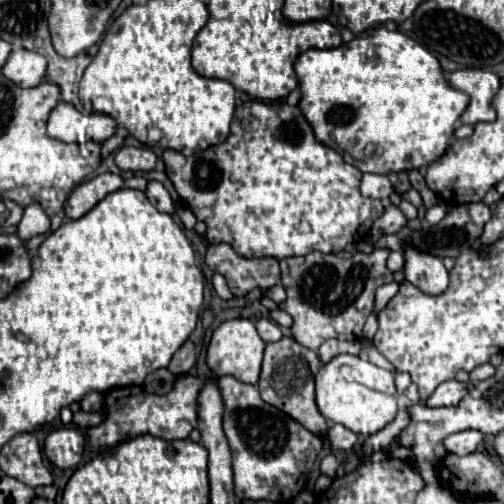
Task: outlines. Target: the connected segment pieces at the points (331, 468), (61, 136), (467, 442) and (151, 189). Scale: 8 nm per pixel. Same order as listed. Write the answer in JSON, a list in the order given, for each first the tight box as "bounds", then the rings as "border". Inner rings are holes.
[{"bounds":[321,454,339,478],"border":[[[333,454],[325,456],[325,458],[321,460],[321,474],[329,476],[329,478],[335,478],[335,474],[337,474],[337,466],[339,466],[339,462],[337,462],[337,458],[335,458]]]},{"bounds":[47,100,95,143],"border":[[[61,100],[59,106],[55,106],[55,110],[51,110],[51,118],[47,120],[47,136],[65,143],[95,142],[85,136],[79,138],[79,142],[77,142],[77,130],[81,124],[81,116],[89,116],[89,114],[83,114],[73,104]]]},{"bounds":[443,430,485,456],"border":[[[463,430],[463,432],[455,432],[455,434],[447,436],[443,440],[443,444],[445,444],[447,452],[465,456],[465,454],[475,452],[477,446],[483,442],[483,438],[485,438],[485,434],[479,430]]]},{"bounds":[145,182,175,214],"border":[[[149,182],[147,190],[145,190],[147,198],[151,200],[151,204],[159,210],[159,212],[167,212],[167,214],[175,214],[175,206],[173,200],[169,196],[169,192],[165,190],[165,186],[161,182]]]}]

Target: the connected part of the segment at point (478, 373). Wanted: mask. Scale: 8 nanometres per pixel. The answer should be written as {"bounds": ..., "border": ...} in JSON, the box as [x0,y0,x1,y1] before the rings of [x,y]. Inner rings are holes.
{"bounds":[471,364,495,382],"border":[[[481,364],[471,372],[471,382],[479,382],[479,380],[487,380],[495,374],[495,368],[491,364]]]}

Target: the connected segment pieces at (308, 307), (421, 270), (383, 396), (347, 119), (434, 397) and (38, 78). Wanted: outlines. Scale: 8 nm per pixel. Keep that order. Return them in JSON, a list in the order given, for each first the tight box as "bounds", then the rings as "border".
[{"bounds":[279,250,393,350],"border":[[[373,250],[371,254],[321,254],[311,252],[307,256],[283,258],[281,282],[287,290],[287,300],[279,306],[293,316],[293,338],[317,350],[325,340],[359,340],[363,324],[373,310],[375,290],[393,282],[393,274],[385,266],[389,250]]]},{"bounds":[403,246,449,294],"border":[[[403,246],[405,252],[405,278],[421,288],[425,294],[443,294],[449,284],[449,274],[439,258],[423,254],[415,246]]]},{"bounds":[315,354,399,436],"border":[[[341,354],[331,362],[323,364],[315,376],[317,388],[317,406],[319,412],[337,424],[343,424],[355,434],[371,436],[377,430],[385,428],[399,410],[399,394],[393,382],[393,374],[371,364],[367,358]]]},{"bounds":[295,26,469,174],"border":[[[383,26],[375,28],[371,34],[367,36],[355,36],[351,42],[345,42],[337,48],[329,48],[329,50],[305,50],[303,54],[299,54],[299,58],[295,60],[295,74],[299,78],[299,90],[301,90],[301,100],[299,100],[299,108],[303,110],[303,116],[307,118],[307,122],[311,122],[311,128],[315,130],[315,138],[319,138],[319,142],[327,144],[327,146],[333,146],[339,150],[339,154],[343,154],[343,158],[347,162],[351,162],[355,168],[359,168],[361,172],[373,172],[373,174],[391,174],[391,172],[409,172],[409,170],[415,170],[415,168],[421,168],[421,166],[427,166],[431,164],[433,160],[439,158],[439,154],[445,152],[447,148],[447,142],[451,140],[457,124],[459,124],[459,118],[463,114],[463,110],[467,108],[469,104],[469,96],[451,88],[449,82],[445,80],[443,76],[443,70],[437,62],[437,58],[425,50],[421,44],[417,44],[415,40],[407,38],[405,34],[397,32],[397,30],[387,30]]]},{"bounds":[423,380,469,408],"border":[[[449,380],[437,386],[437,390],[423,402],[425,406],[431,408],[439,408],[439,406],[457,406],[457,402],[467,394],[469,384],[457,382],[457,380]]]},{"bounds":[1,50,47,88],"border":[[[13,50],[11,58],[7,58],[1,74],[5,78],[11,78],[17,86],[23,88],[33,88],[45,80],[45,70],[47,70],[47,60],[29,50]]]}]

